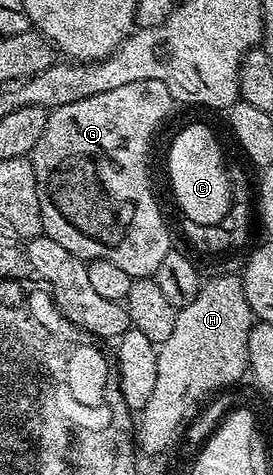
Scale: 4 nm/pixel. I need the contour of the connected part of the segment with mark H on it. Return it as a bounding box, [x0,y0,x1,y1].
[135,274,255,451]

